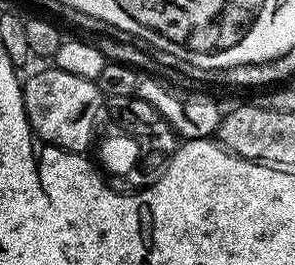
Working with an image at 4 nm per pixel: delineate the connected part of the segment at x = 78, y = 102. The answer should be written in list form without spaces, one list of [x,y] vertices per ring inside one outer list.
[[[50,66],[43,73],[33,74],[22,81],[23,105],[32,133],[44,145],[64,148],[66,152],[86,153],[95,136],[95,119],[99,107],[105,103],[96,81],[65,74],[60,68]]]

